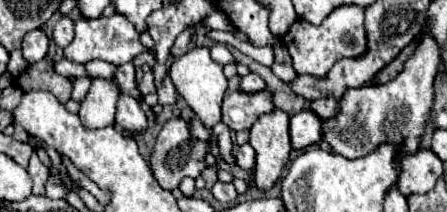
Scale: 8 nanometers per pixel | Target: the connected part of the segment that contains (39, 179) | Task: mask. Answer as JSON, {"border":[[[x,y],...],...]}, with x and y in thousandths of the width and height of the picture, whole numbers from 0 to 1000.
{"border":[[[78,722],[69,741],[69,769],[65,769],[60,807],[65,807],[69,844],[74,844],[74,910],[96,920],[101,910],[101,863],[105,863],[105,835],[110,835],[110,797],[83,750]]]}

